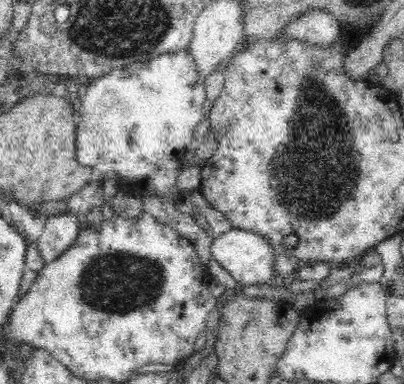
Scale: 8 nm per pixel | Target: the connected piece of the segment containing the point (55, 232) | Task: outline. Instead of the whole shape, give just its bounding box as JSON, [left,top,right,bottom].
[35,214,79,265]

